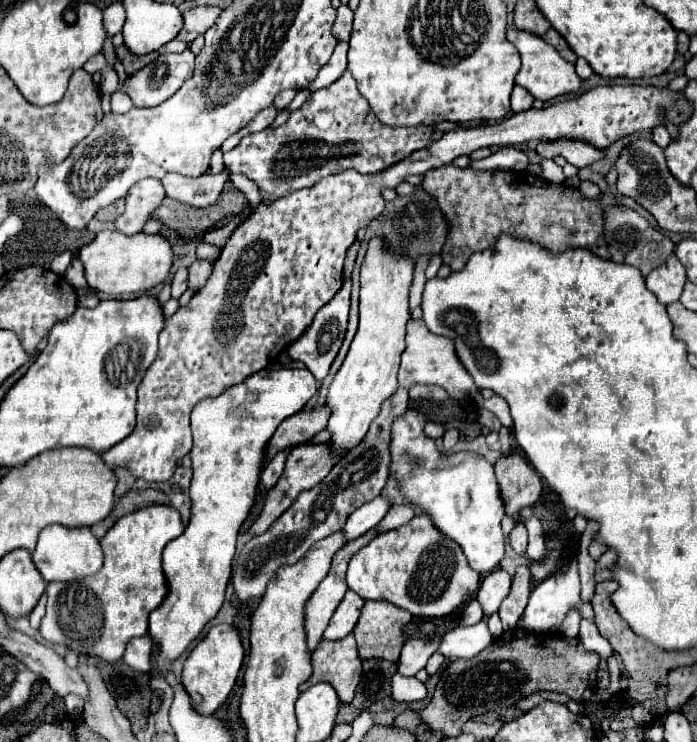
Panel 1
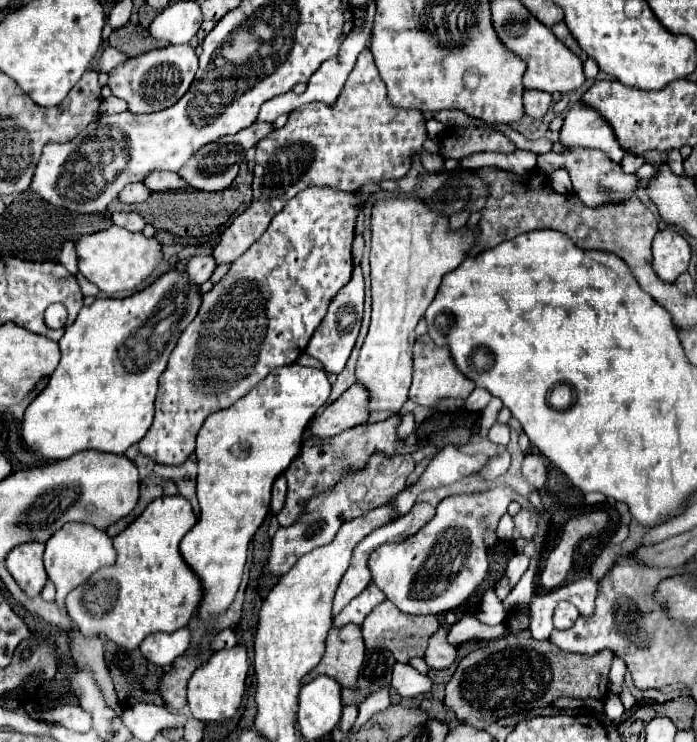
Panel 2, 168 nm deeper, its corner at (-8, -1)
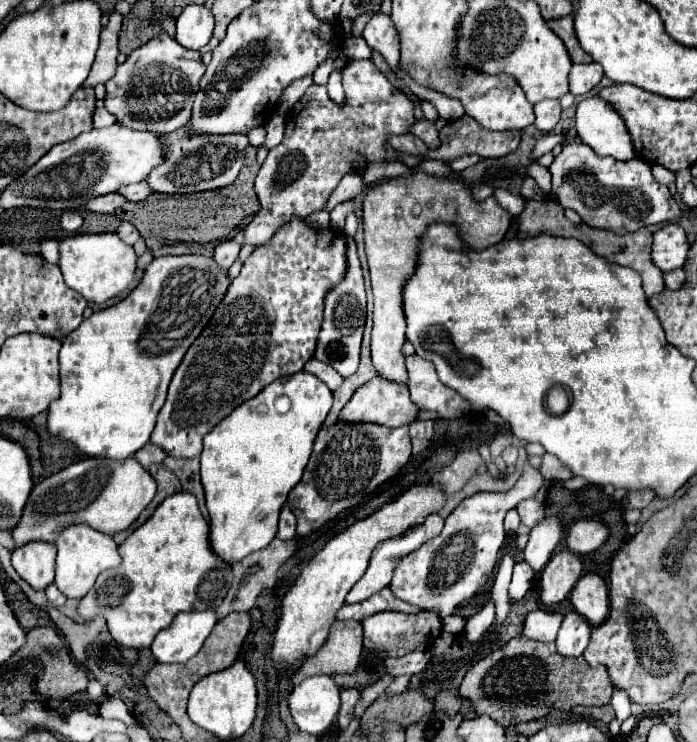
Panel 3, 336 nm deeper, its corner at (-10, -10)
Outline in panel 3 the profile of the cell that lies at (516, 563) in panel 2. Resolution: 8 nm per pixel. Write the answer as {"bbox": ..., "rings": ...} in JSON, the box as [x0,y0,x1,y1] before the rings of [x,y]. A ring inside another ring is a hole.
{"bbox":[524,515,564,571],"rings":[[[560,515],[544,517],[542,523],[538,523],[538,527],[532,527],[530,541],[524,549],[524,557],[534,571],[542,571],[542,567],[552,559],[552,553],[558,547],[562,535],[564,521]]]}

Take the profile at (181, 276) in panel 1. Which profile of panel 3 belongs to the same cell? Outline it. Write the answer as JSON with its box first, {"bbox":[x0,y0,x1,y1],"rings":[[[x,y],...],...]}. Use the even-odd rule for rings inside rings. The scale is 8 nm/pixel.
{"bbox":[214,239,242,269],"rings":[[[228,239],[228,241],[224,241],[216,247],[214,259],[216,259],[216,263],[222,265],[222,269],[230,269],[230,265],[238,259],[240,249],[242,249],[242,243],[238,243],[234,239]]]}

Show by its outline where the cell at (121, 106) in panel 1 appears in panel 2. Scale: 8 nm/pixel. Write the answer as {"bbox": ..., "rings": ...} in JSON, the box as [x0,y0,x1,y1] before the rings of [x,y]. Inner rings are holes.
{"bbox":[100,96,128,114],"rings":[[[116,96],[102,100],[102,106],[100,106],[102,114],[116,114],[116,112],[124,112],[124,110],[128,110],[128,104]]]}

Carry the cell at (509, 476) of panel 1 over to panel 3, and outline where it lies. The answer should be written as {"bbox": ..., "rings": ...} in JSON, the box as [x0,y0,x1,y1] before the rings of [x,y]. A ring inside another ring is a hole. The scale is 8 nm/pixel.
{"bbox":[540,453,574,481],"rings":[[[546,453],[546,455],[542,457],[542,467],[540,467],[540,471],[542,471],[542,475],[544,475],[546,479],[566,481],[566,479],[572,479],[572,477],[574,477],[574,473],[572,473],[558,457],[554,457],[554,455],[550,455],[550,453]]]}

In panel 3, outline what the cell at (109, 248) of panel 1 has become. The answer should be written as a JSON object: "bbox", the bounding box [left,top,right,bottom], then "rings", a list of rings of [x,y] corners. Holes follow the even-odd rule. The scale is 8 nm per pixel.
{"bbox":[58,233,136,303],"rings":[[[78,233],[60,241],[58,245],[60,261],[58,267],[64,275],[64,283],[82,293],[84,299],[92,303],[104,303],[116,295],[120,295],[136,271],[136,253],[130,245],[122,243],[116,233]]]}

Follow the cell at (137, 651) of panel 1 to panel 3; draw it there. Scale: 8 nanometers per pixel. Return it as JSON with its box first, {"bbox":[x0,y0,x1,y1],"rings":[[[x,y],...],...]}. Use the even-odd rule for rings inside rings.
{"bbox":[152,609,218,663],"rings":[[[212,609],[190,611],[174,617],[174,623],[160,631],[152,643],[152,653],[160,663],[186,663],[192,659],[214,625],[218,617]]]}

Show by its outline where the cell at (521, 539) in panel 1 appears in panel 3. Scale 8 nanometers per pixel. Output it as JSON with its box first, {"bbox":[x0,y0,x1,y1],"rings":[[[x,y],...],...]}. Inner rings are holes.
{"bbox":[518,497,544,527],"rings":[[[530,497],[530,499],[524,499],[522,503],[518,503],[518,513],[520,513],[520,519],[522,519],[522,523],[524,525],[528,525],[528,527],[534,527],[536,523],[540,523],[542,519],[544,519],[544,503],[542,501],[538,501],[538,499],[534,499],[534,497]]]}

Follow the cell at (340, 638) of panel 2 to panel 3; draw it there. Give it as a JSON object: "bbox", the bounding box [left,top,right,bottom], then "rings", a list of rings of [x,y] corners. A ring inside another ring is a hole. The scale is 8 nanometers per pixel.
{"bbox":[292,621,362,683],"rings":[[[334,621],[326,643],[318,655],[304,659],[292,673],[292,683],[300,683],[312,675],[352,673],[362,653],[362,625],[354,621]]]}

